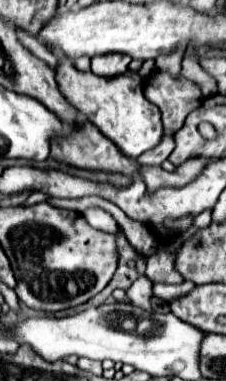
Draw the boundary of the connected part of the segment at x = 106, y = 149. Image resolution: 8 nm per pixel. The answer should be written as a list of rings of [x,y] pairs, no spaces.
[[[87,122],[87,126],[83,126],[83,130],[73,130],[67,138],[57,140],[55,146],[51,146],[51,158],[81,170],[99,170],[99,172],[115,172],[115,174],[125,174],[131,178],[141,176],[141,164],[127,158],[107,136],[103,136],[99,132],[99,128],[95,128],[91,122]]]

